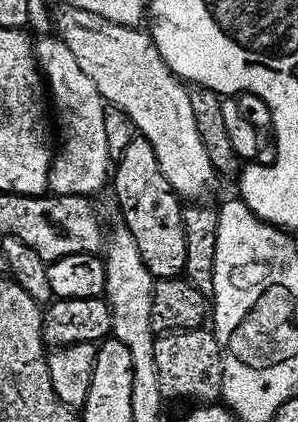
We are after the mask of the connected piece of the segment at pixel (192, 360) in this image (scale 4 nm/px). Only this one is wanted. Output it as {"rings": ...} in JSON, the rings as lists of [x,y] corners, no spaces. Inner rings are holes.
{"rings":[[[211,328],[177,329],[174,333],[161,333],[153,345],[158,387],[164,399],[185,397],[192,401],[188,403],[212,403],[220,397],[224,354]]]}

